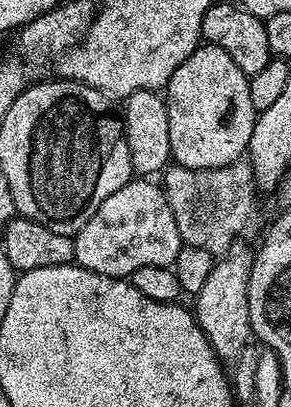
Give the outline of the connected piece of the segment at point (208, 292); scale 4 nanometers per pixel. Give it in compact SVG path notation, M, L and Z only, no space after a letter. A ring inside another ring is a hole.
M244 242L232 244L214 263L211 274L207 274L207 282L203 282L203 290L195 293L197 308L195 315L197 324L203 330L209 345L215 350L217 359L222 362L236 362L241 358L241 351L251 340L249 326L249 283L255 252Z

